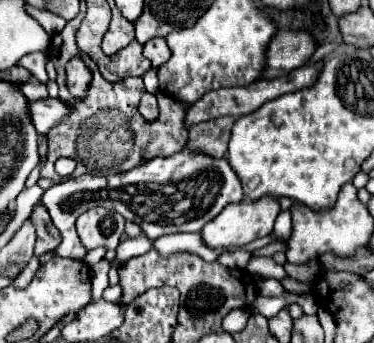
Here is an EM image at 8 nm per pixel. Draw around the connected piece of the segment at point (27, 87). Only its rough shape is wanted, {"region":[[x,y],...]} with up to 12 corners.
{"region":[[35,76],[23,82],[21,90],[27,100],[49,96],[45,84]]}

